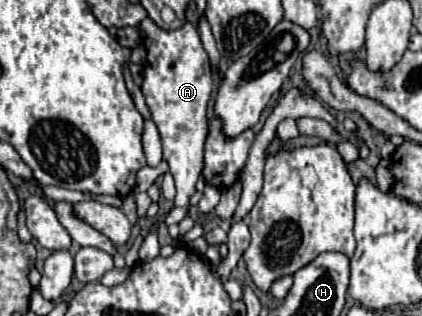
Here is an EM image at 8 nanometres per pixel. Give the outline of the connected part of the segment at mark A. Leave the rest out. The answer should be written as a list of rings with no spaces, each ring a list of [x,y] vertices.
[[[144,19],[140,25],[140,41],[142,47],[146,49],[146,59],[144,59],[144,83],[142,83],[142,93],[146,97],[146,105],[152,111],[152,121],[156,123],[160,137],[162,137],[162,147],[164,147],[164,159],[170,165],[170,173],[176,181],[176,199],[174,199],[174,209],[168,213],[168,217],[164,219],[166,225],[172,223],[180,223],[186,217],[188,211],[188,199],[190,195],[196,191],[196,181],[204,169],[204,143],[206,143],[206,135],[208,135],[208,101],[212,95],[212,73],[210,73],[210,63],[208,63],[208,55],[200,43],[200,37],[196,33],[196,27],[186,21],[180,29],[174,31],[164,31],[160,27],[156,27],[156,23],[152,23],[152,19]]]

